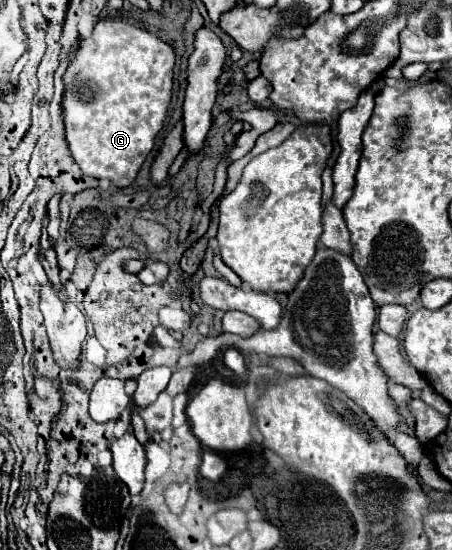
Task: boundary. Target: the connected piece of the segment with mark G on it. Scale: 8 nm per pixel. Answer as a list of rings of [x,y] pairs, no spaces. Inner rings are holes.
[[[100,20],[90,38],[80,38],[68,54],[68,68],[62,74],[64,126],[76,164],[86,176],[108,178],[116,186],[130,186],[142,162],[154,148],[154,138],[162,130],[168,102],[172,98],[174,48],[156,34],[130,26],[126,22]]]

